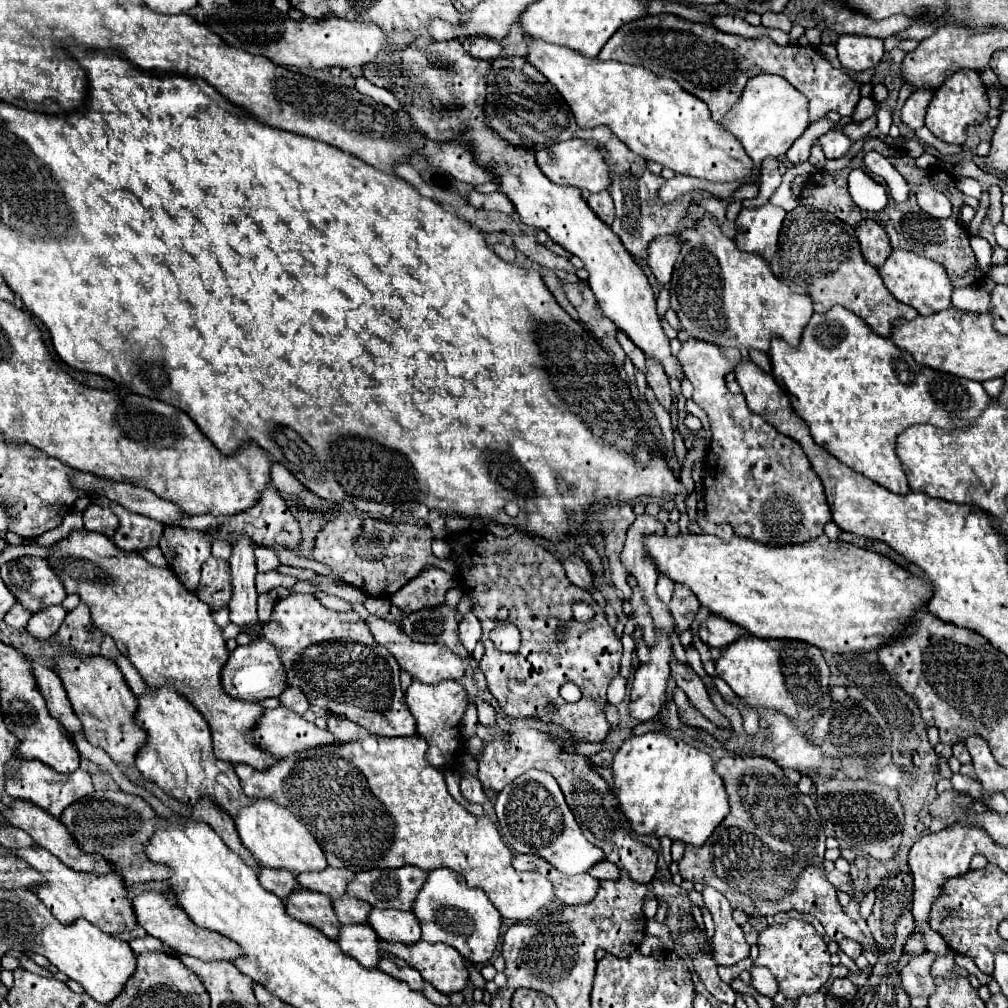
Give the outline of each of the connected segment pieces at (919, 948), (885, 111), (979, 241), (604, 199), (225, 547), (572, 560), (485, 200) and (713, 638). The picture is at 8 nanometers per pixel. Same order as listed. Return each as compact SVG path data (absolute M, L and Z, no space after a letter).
M915 930L913 932L913 936L905 942L905 952L911 952L911 954L919 954L919 952L923 952L925 948L923 948L923 938L919 936L919 932Z
M881 106L877 114L877 140L885 140L887 134L889 134L889 126L892 125L893 120L891 120L891 108L889 106Z
M971 236L971 248L973 248L975 256L977 256L979 270L983 272L983 276L987 276L989 270L991 270L991 252L993 252L989 242L983 236Z
M607 190L597 192L597 194L591 194L591 196L587 198L587 204L591 206L591 210L593 210L607 226L611 226L613 216L615 216L615 208L613 208L613 200L611 200L611 196L609 196Z
M215 540L212 543L211 553L212 556L225 560L227 563L229 563L229 558L231 556L231 546L226 541Z
M567 556L567 558L563 558L563 568L565 568L565 572L567 572L567 578L575 584L575 586L581 586L581 588L585 588L585 590L589 590L591 586L593 586L593 582L591 582L591 572L589 572L589 568L587 568L587 564L579 558L579 556Z
M469 190L467 194L467 202L475 208L483 208L483 210L499 210L505 214L511 214L515 208L511 204L511 200L503 194L503 192L493 192L493 194L481 194L477 190Z
M709 614L701 624L699 624L699 638L701 642L705 642L709 648L723 648L727 644L731 644L733 640L741 638L743 634L747 634L741 626L735 626L733 622Z

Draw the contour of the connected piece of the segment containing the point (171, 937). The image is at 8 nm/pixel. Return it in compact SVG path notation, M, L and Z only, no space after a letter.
M145 890L141 892L139 896L133 898L133 910L135 910L135 916L137 916L137 924L145 928L147 934L151 934L153 938L169 944L173 950L181 952L181 954L187 954L187 956L195 956L199 960L235 960L241 950L235 942L231 942L229 938L217 934L217 932L211 932L207 928L199 928L195 926L187 914L175 906L163 892L155 892L155 890Z

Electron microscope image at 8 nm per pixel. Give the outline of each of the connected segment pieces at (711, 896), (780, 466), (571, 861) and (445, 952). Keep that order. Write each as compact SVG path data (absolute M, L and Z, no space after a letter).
M703 888L703 900L709 912L713 914L715 922L715 934L713 934L713 954L717 964L721 966L733 966L739 960L749 958L749 944L745 940L745 934L741 926L733 920L733 908L721 892L715 892L715 888Z
M689 338L681 344L677 354L685 376L693 384L693 402L701 406L711 422L713 440L705 458L705 512L707 520L715 524L731 524L737 536L747 536L765 544L797 544L823 534L823 526L831 522L831 512L825 502L823 484L809 466L801 446L785 434L779 434L759 414L751 412L743 394L731 394L725 386L725 374L739 364L741 354L737 348L723 348L711 342Z
M529 770L497 794L495 812L501 836L517 854L537 854L563 874L583 874L605 860L601 848L595 848L581 832L569 810L559 784L543 770Z
M379 940L379 948L397 958L403 958L443 994L461 992L467 986L469 974L463 964L463 956L447 944L431 944L425 940L415 944Z

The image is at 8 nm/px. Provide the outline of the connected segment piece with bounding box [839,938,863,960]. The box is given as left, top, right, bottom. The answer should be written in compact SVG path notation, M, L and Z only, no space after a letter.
M843 938L843 940L839 942L839 948L841 948L847 956L851 956L853 960L855 960L855 958L861 954L861 950L863 950L859 942L855 942L855 940L847 940L847 938Z

